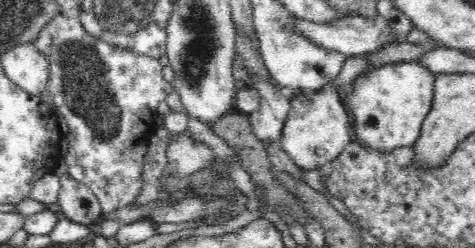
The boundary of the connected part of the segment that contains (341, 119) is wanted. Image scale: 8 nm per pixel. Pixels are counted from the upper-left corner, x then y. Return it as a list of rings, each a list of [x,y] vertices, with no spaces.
[[[369,55],[350,56],[342,66],[337,78],[317,90],[304,90],[298,97],[290,100],[290,113],[282,131],[280,143],[284,152],[304,170],[319,170],[326,163],[338,159],[346,145],[352,142],[353,133],[350,130],[348,113],[336,92],[338,87],[347,87],[360,74],[370,69],[367,63]]]

